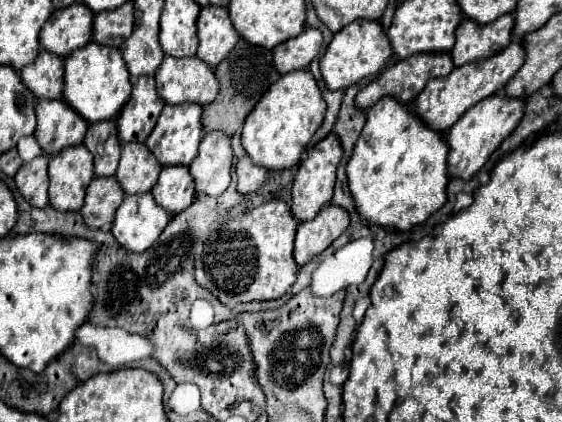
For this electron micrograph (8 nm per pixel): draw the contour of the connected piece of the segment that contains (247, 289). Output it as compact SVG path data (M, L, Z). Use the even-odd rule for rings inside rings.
M267 201L239 217L227 219L221 229L217 229L217 241L215 235L209 237L205 243L203 255L195 261L195 281L199 287L207 289L213 293L225 307L235 309L241 303L249 301L271 301L283 297L291 285L295 283L297 275L297 263L293 259L293 239L295 239L295 229L299 221L291 215L289 205L285 201Z

